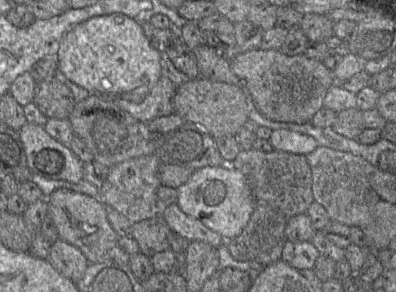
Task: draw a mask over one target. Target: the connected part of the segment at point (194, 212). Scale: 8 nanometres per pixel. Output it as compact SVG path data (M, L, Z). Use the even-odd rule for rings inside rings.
M229 164L199 168L176 190L176 204L185 214L227 240L241 234L255 209L255 199L248 181L239 170Z

